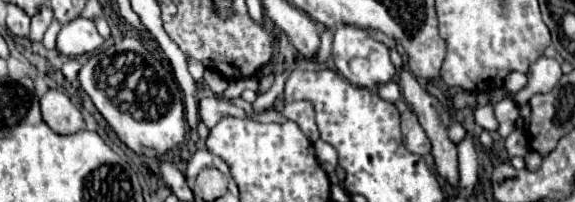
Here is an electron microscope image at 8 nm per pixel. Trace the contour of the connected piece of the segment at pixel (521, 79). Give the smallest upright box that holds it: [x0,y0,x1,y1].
[505,71,527,93]

